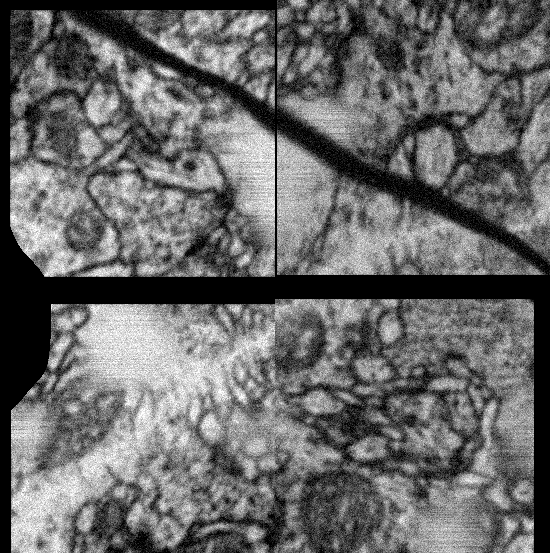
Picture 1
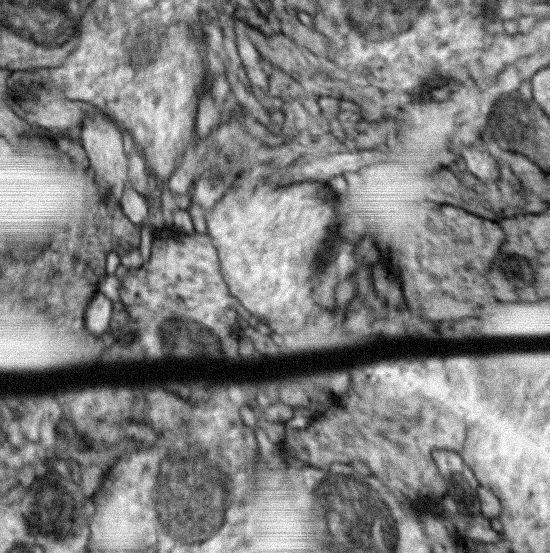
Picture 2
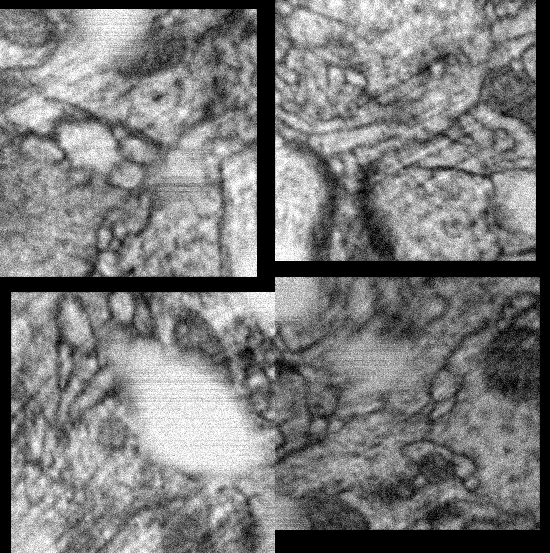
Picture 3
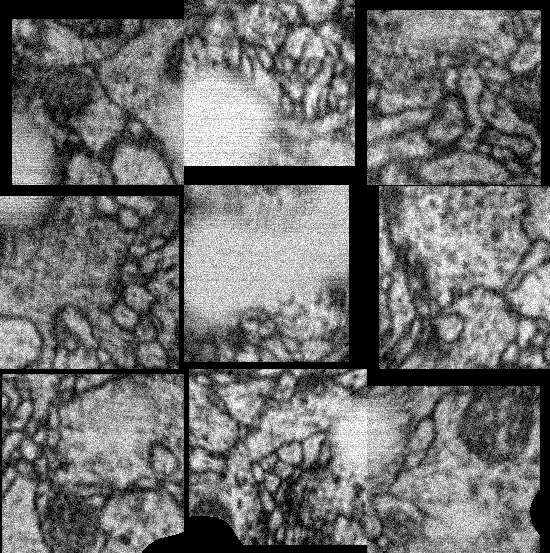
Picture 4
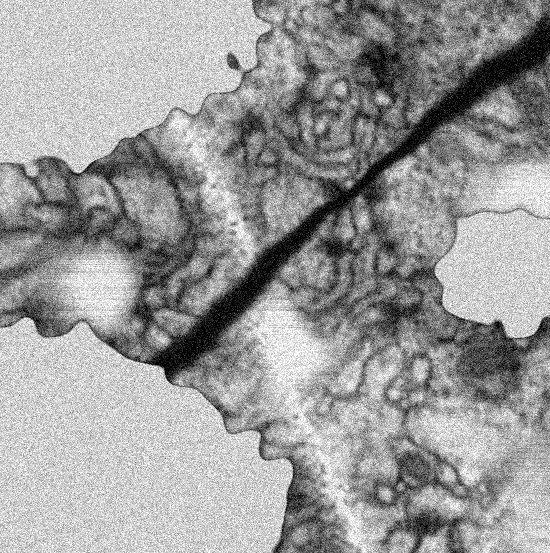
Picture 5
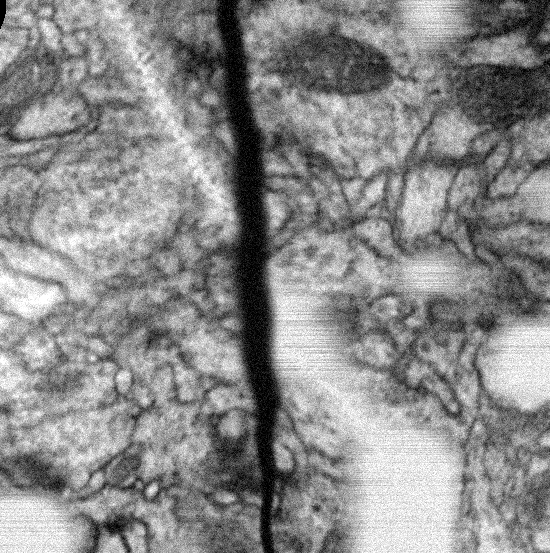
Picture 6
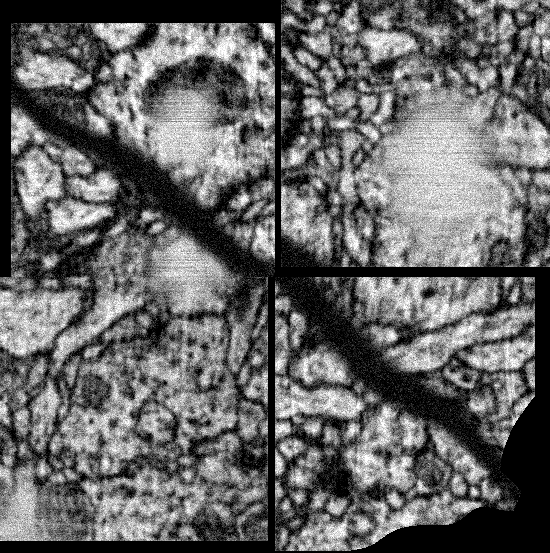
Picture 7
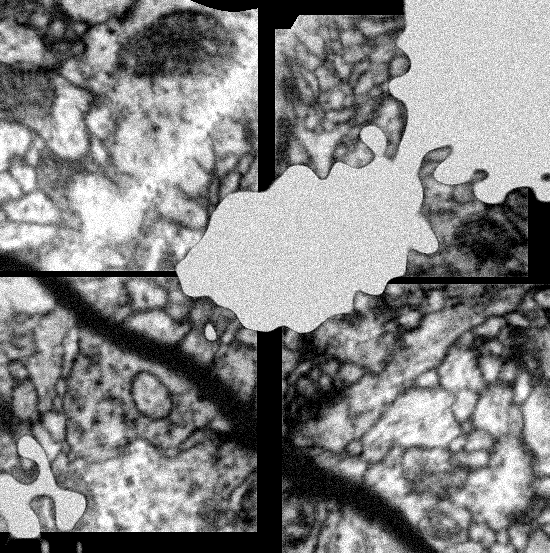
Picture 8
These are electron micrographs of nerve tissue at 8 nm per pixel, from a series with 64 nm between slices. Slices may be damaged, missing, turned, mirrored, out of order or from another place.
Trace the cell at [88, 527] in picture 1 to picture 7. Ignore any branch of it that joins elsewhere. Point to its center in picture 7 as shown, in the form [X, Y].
[457, 485]

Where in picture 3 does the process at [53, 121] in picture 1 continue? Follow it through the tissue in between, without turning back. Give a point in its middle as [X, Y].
[503, 143]

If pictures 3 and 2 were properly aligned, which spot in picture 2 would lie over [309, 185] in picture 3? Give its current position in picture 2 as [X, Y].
[309, 214]

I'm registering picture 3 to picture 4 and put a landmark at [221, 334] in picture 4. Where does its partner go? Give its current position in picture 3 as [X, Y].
[231, 355]

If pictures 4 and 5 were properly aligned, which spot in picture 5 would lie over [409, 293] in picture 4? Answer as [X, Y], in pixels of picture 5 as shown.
[373, 260]

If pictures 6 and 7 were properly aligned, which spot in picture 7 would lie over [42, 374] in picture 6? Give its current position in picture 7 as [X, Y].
[482, 418]

